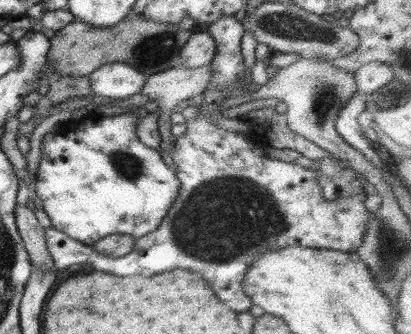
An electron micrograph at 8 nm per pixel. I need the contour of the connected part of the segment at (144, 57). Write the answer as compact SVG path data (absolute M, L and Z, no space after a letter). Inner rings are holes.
M132 14L112 27L94 27L84 21L72 21L62 30L55 31L55 35L50 38L46 64L47 68L58 71L62 76L86 77L102 65L122 62L149 77L180 66L182 46L192 34L192 29L180 29L177 24L158 23Z

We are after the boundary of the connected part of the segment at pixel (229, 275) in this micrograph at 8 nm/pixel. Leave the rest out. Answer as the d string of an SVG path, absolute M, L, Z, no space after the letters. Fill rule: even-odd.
M245 31L241 40L244 73L242 73L238 91L232 93L230 89L222 89L222 91L214 89L214 91L201 94L197 99L198 103L201 102L199 114L194 119L185 122L186 131L176 137L172 151L168 152L172 162L176 164L180 192L168 214L164 216L162 224L154 232L137 238L134 250L116 260L102 256L92 247L70 238L55 228L48 227L45 229L46 249L50 251L57 269L68 268L72 264L91 264L95 272L96 270L112 272L116 276L132 276L132 274L152 276L152 274L170 272L176 268L194 270L194 272L204 274L204 280L210 284L210 288L216 292L216 296L222 300L222 303L239 314L249 312L253 306L252 300L245 294L242 282L256 256L264 252L280 250L286 246L328 248L340 252L356 253L356 250L362 246L366 224L370 222L371 212L364 205L366 194L354 193L342 199L329 201L322 196L322 187L316 183L318 182L316 169L268 157L265 149L270 146L268 146L265 135L258 131L249 136L241 131L222 129L214 121L215 116L227 116L227 110L220 108L224 100L238 96L238 94L252 94L260 87L252 81L252 68L257 60L256 51L254 51L256 46L258 46L256 36L252 32Z

